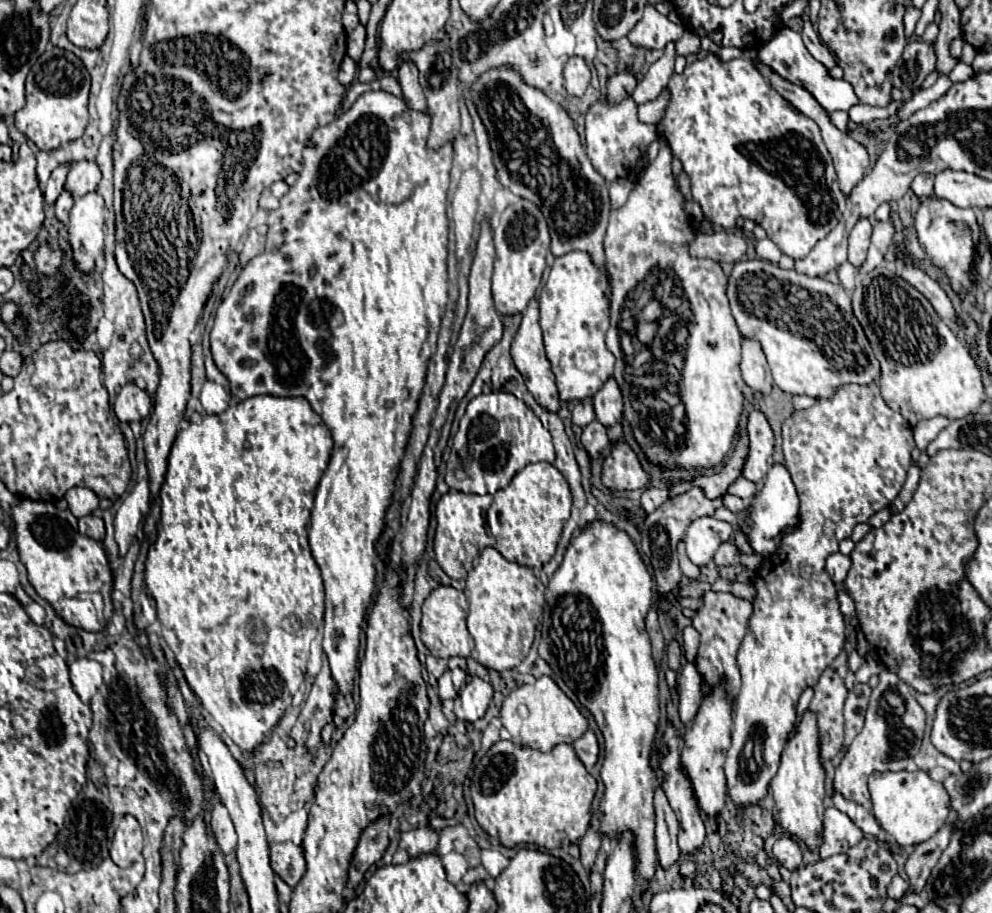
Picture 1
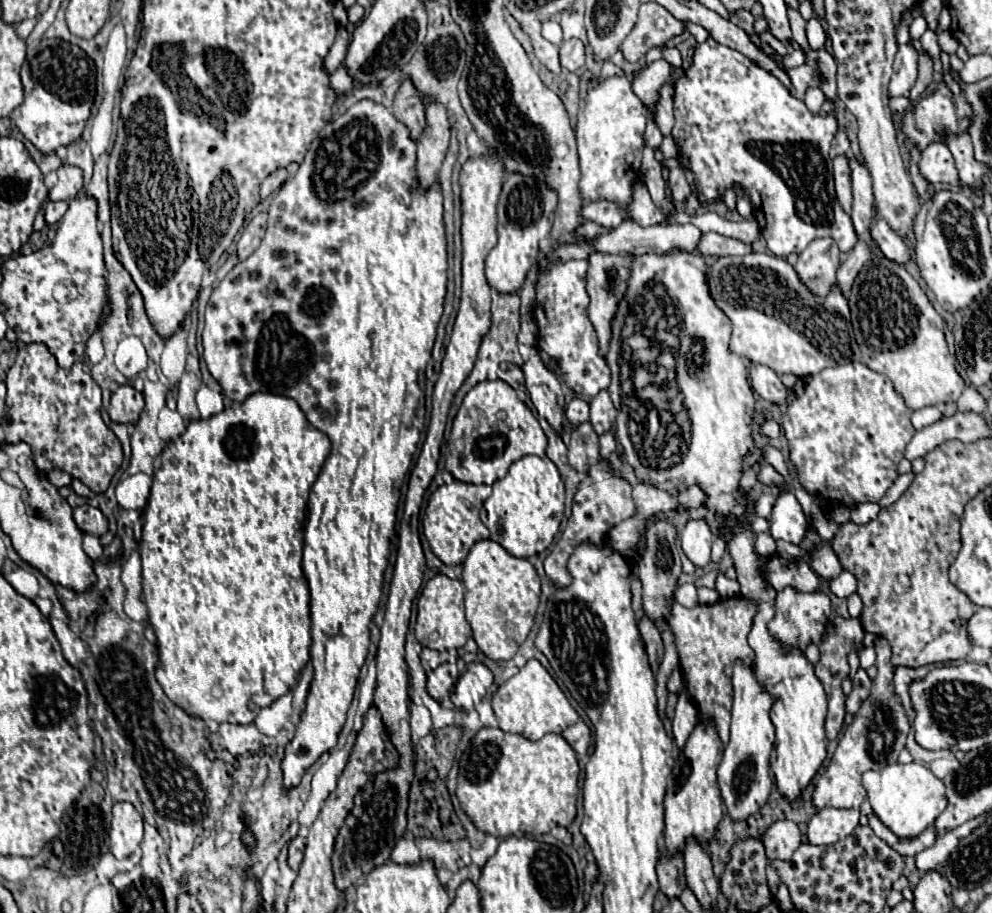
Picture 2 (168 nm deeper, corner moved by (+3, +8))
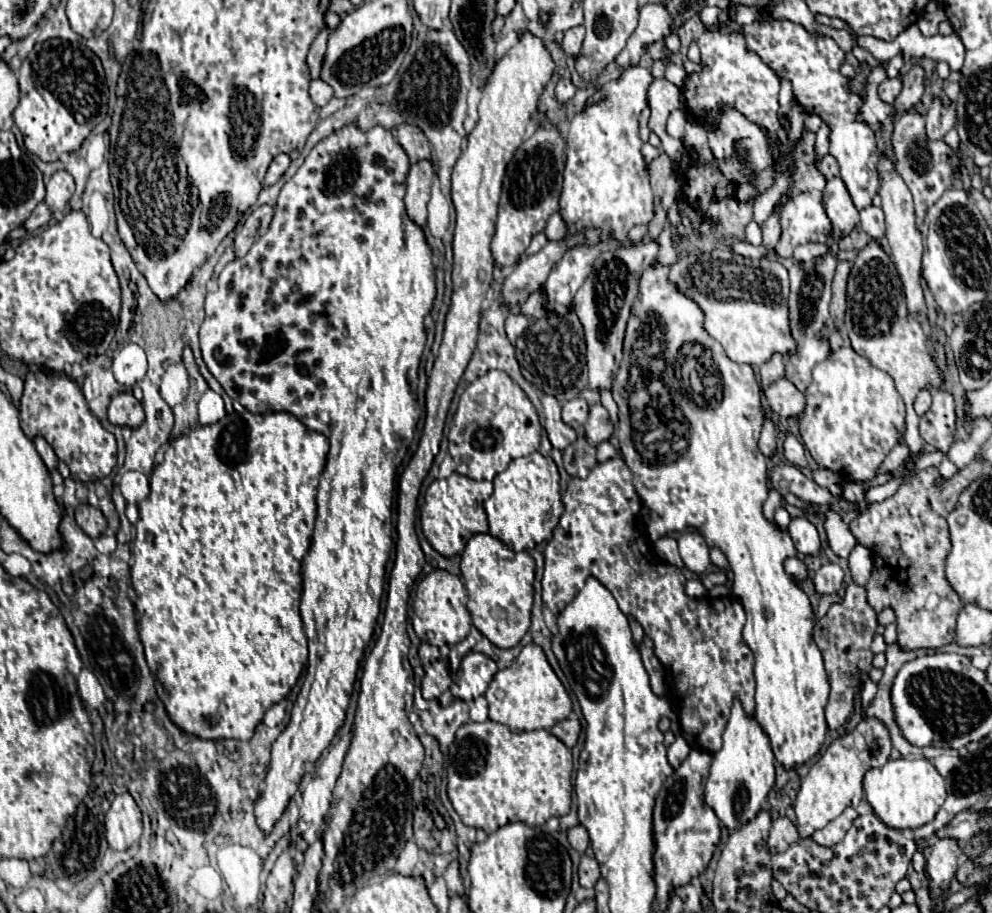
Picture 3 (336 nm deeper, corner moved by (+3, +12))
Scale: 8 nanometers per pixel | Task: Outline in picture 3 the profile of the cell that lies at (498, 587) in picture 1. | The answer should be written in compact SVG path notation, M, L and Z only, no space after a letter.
M473 534L461 554L467 610L473 626L497 648L513 648L531 624L535 562L527 552L513 552L491 534Z

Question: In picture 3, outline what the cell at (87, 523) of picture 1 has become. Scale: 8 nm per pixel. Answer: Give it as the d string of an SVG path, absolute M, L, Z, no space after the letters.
M79 504L75 508L75 520L77 520L79 528L91 538L97 538L107 528L107 518L103 516L103 512L99 508L95 508L91 504Z

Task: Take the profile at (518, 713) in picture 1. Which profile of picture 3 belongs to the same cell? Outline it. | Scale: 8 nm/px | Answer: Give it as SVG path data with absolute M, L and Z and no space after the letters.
M537 644L525 646L509 668L495 674L485 698L489 702L489 718L509 726L511 732L529 732L541 728L549 730L553 724L565 720L571 714L571 698Z

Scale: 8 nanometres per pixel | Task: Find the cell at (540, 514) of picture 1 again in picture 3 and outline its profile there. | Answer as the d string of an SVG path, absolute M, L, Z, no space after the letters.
M533 452L515 458L505 472L495 476L493 484L495 492L485 502L491 536L499 538L513 552L531 550L537 544L551 540L563 514L563 502L559 494L559 470L549 456Z

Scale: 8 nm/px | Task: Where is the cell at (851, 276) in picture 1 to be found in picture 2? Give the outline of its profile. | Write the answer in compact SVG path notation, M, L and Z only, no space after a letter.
M713 38L697 46L693 64L675 84L675 128L673 138L681 150L685 164L693 170L699 194L697 200L707 204L719 200L719 194L733 184L741 186L739 194L751 198L755 218L763 230L767 248L775 256L801 254L815 238L833 238L841 252L849 252L857 244L857 234L851 218L837 202L833 186L833 162L829 158L829 142L837 132L835 112L829 116L817 116L807 106L793 98L789 90L767 74L761 66L755 66L751 58L719 46Z

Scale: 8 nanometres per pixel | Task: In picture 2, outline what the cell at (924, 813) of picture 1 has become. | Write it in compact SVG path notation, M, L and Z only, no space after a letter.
M891 764L877 772L863 774L863 788L867 790L875 816L893 830L899 838L911 838L933 826L935 818L945 810L945 786L943 782L923 764Z

